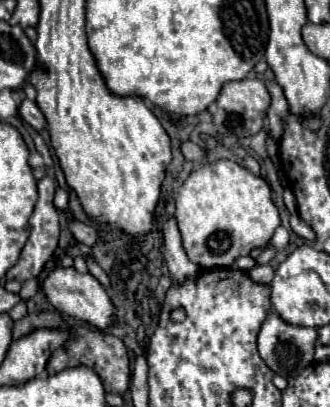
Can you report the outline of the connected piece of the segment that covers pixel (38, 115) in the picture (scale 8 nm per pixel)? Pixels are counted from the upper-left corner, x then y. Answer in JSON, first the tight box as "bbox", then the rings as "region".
{"bbox":[20,100,46,132],"region":[[[24,100],[24,102],[22,102],[22,106],[20,106],[20,116],[22,116],[34,130],[38,130],[38,132],[42,132],[42,130],[46,128],[46,118],[44,118],[44,114],[42,114],[40,108],[38,108],[34,102],[30,102],[30,100]]]}

